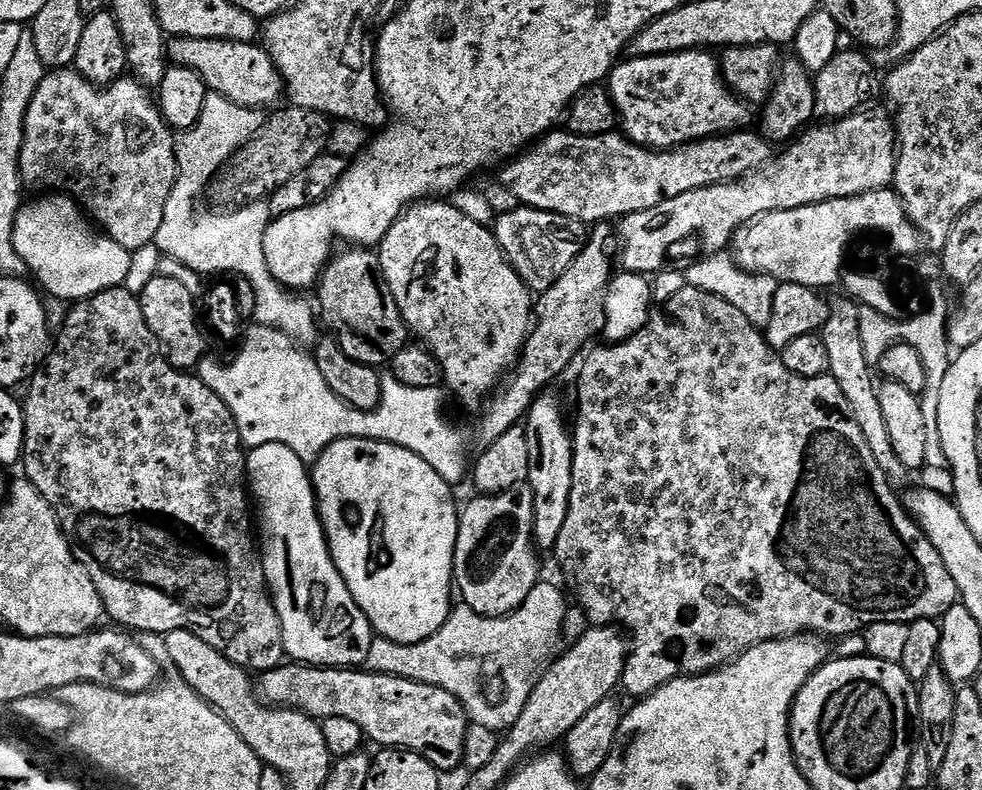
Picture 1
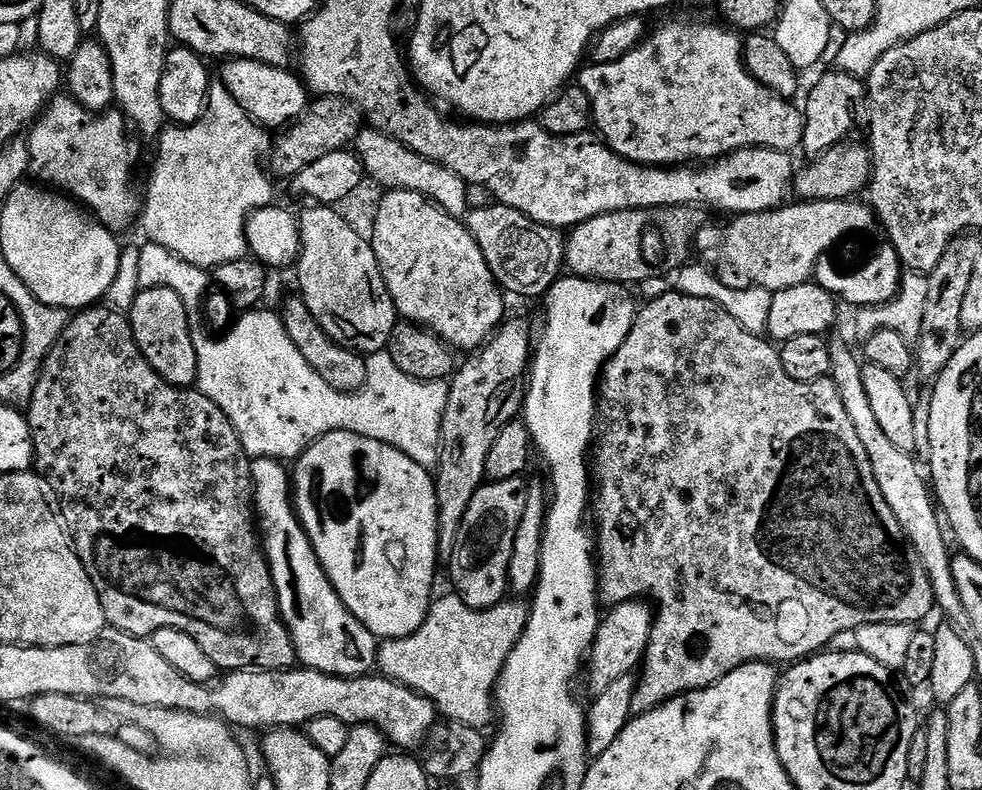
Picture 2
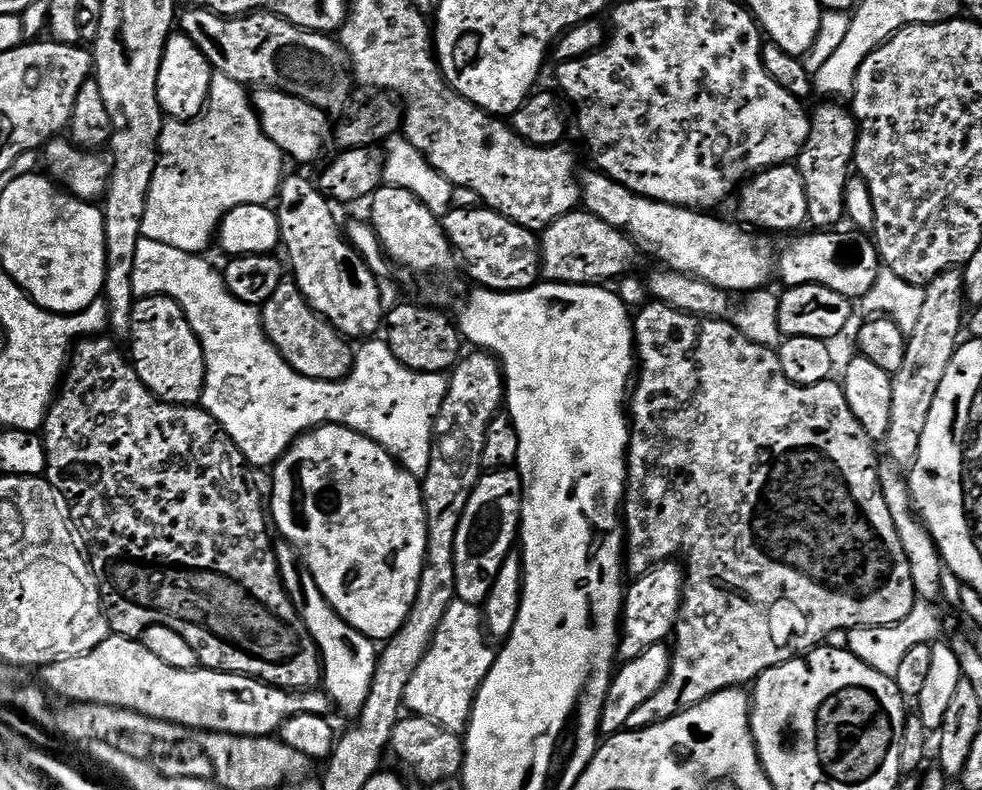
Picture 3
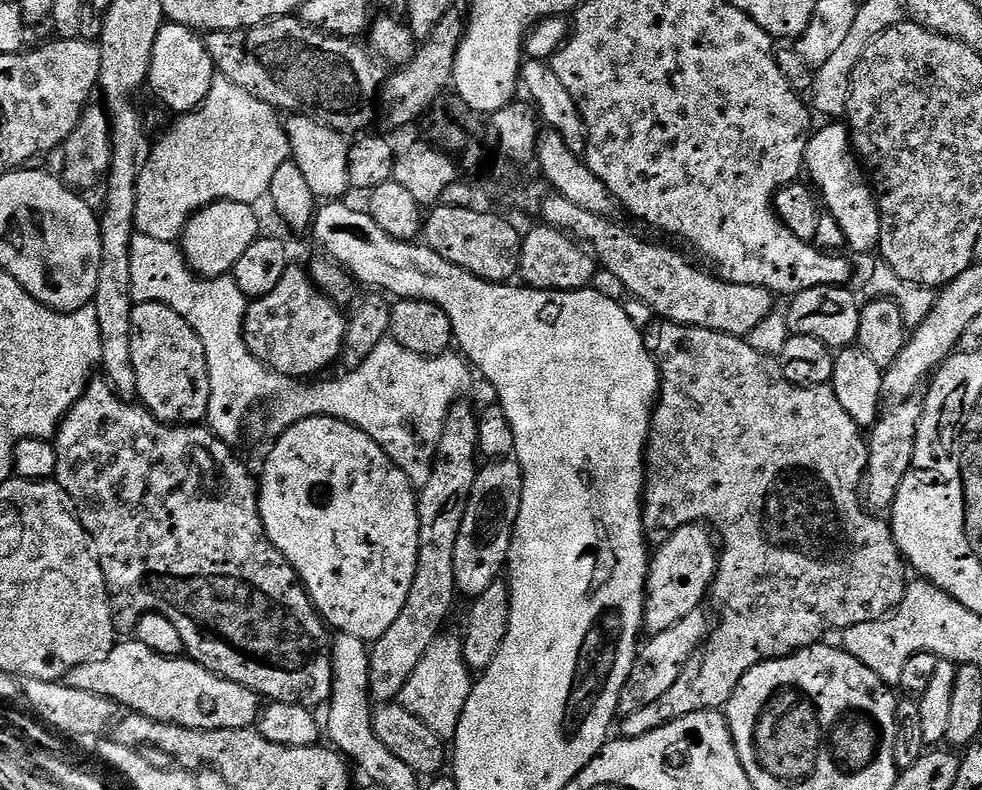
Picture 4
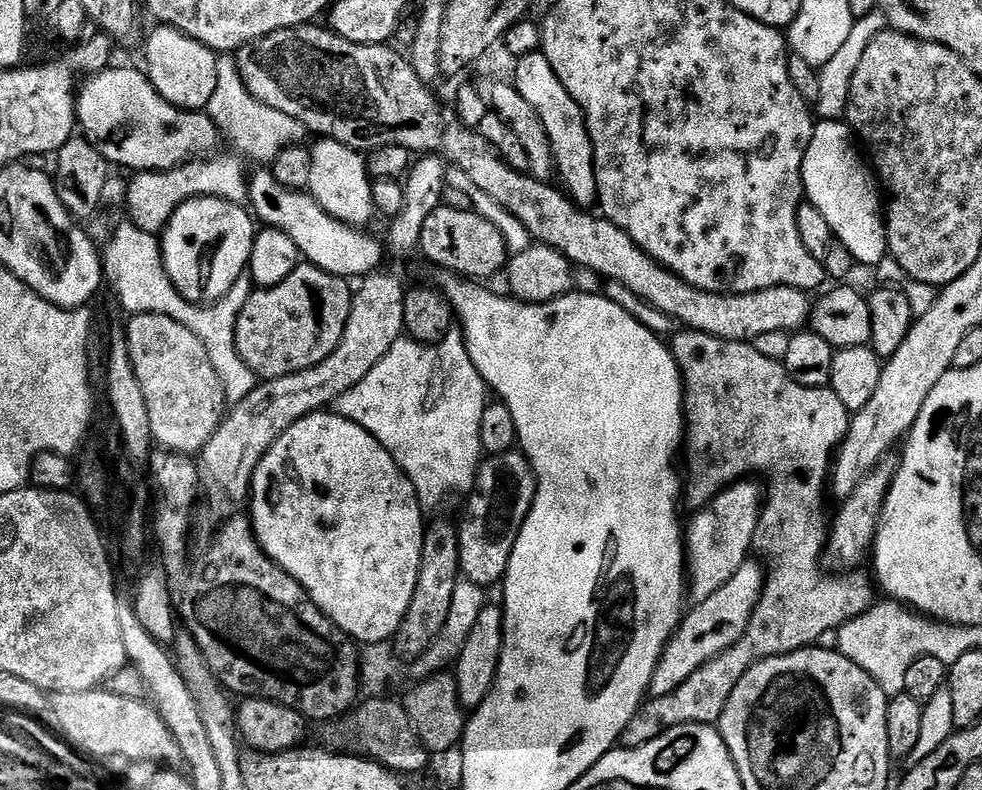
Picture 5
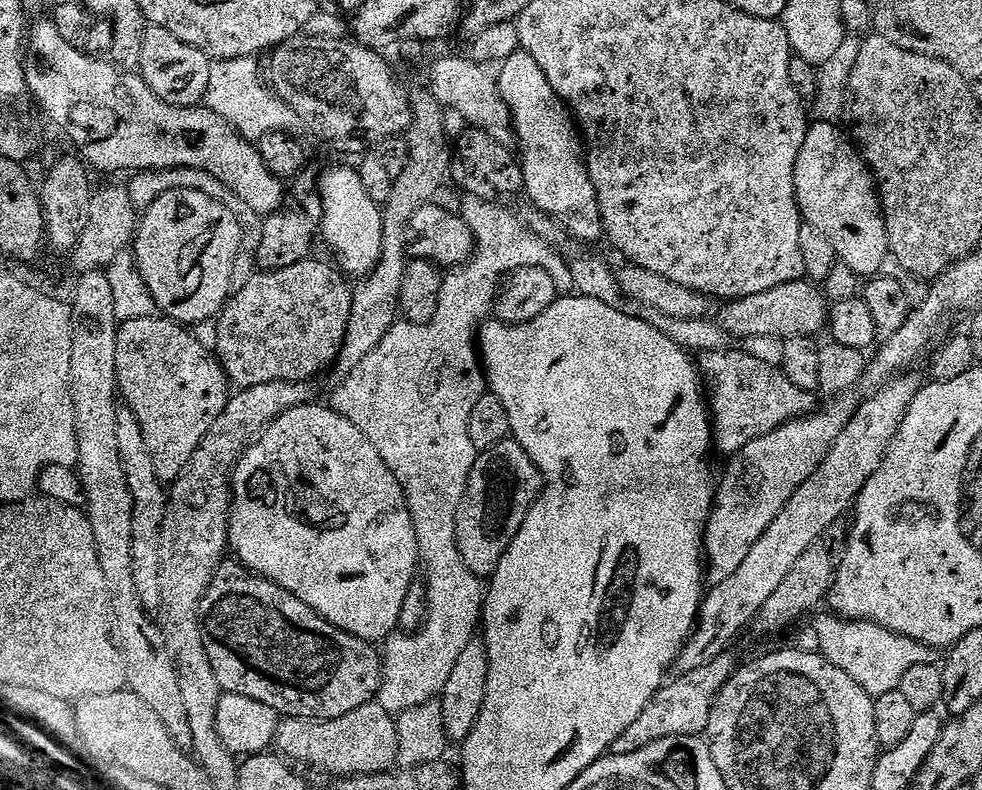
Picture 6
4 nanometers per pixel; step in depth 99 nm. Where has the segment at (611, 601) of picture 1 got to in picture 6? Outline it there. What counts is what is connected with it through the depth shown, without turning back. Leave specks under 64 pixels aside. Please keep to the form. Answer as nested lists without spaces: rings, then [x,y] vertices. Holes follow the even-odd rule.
[[[743,350],[708,352],[698,364],[710,381],[712,435],[719,451],[721,448],[724,452],[739,454],[750,442],[778,430],[778,426],[797,416],[809,415],[817,407],[813,393],[794,386],[780,368],[758,362],[758,358]],[[731,651],[723,652],[714,662],[702,666],[699,670],[680,672],[677,680],[669,679],[664,687],[657,692],[656,697],[642,710],[642,714],[612,743],[610,752],[613,756],[634,754],[650,746],[650,742],[658,742],[671,736],[700,736],[707,733],[710,714],[716,705],[716,699],[721,690],[730,682],[736,673],[738,661],[732,657]]]

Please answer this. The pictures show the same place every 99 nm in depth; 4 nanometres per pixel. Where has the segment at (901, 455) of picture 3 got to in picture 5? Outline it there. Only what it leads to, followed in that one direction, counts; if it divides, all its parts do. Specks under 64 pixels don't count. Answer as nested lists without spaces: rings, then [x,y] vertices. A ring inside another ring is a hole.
[[[881,462],[876,465],[876,468],[869,473],[865,480],[861,480],[860,485],[855,488],[848,496],[843,497],[840,508],[840,513],[836,516],[836,521],[833,519],[830,524],[828,534],[828,543],[824,546],[824,554],[822,557],[823,563],[828,564],[832,570],[854,570],[860,566],[860,563],[865,563],[866,557],[869,555],[870,549],[876,538],[876,526],[880,521],[880,511],[884,508],[884,498],[888,493],[888,488],[892,485],[894,475],[893,465],[888,465],[888,462]]]

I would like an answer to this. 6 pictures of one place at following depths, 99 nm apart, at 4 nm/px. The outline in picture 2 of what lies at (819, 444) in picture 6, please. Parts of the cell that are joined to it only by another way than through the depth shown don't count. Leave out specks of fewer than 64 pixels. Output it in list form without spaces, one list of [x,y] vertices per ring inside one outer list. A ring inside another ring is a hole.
[[[631,600],[625,604],[615,605],[612,612],[603,617],[596,631],[596,641],[592,651],[586,657],[586,676],[588,672],[589,693],[593,697],[602,694],[618,678],[633,675],[643,665],[644,655],[652,637],[654,627],[654,608],[651,603],[642,600]]]

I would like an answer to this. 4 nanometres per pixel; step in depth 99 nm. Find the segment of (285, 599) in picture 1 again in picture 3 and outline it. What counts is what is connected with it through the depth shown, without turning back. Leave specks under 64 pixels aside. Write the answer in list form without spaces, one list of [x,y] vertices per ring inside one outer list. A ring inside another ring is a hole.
[[[287,542],[275,545],[276,561],[280,567],[280,577],[306,626],[306,630],[314,638],[320,651],[322,665],[322,688],[337,709],[341,708],[351,718],[359,717],[366,706],[366,698],[370,694],[370,682],[374,678],[378,648],[358,630],[354,630],[326,602],[322,590],[314,582],[310,570],[304,565],[304,557],[300,551]]]

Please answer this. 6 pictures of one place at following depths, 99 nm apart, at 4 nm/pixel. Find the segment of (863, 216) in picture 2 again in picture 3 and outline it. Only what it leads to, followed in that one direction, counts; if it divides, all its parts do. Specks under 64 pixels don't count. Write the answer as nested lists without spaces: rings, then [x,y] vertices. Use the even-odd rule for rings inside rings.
[[[592,170],[588,177],[583,177],[582,204],[602,222],[624,233],[643,255],[645,252],[661,260],[665,269],[695,276],[697,280],[707,280],[713,287],[722,288],[729,294],[751,294],[767,285],[764,284],[768,280],[764,263],[772,248],[766,241],[751,236],[756,234],[745,230],[739,223],[727,224],[719,220],[716,214],[704,210],[679,208],[673,204],[648,200],[614,182],[599,170]]]

